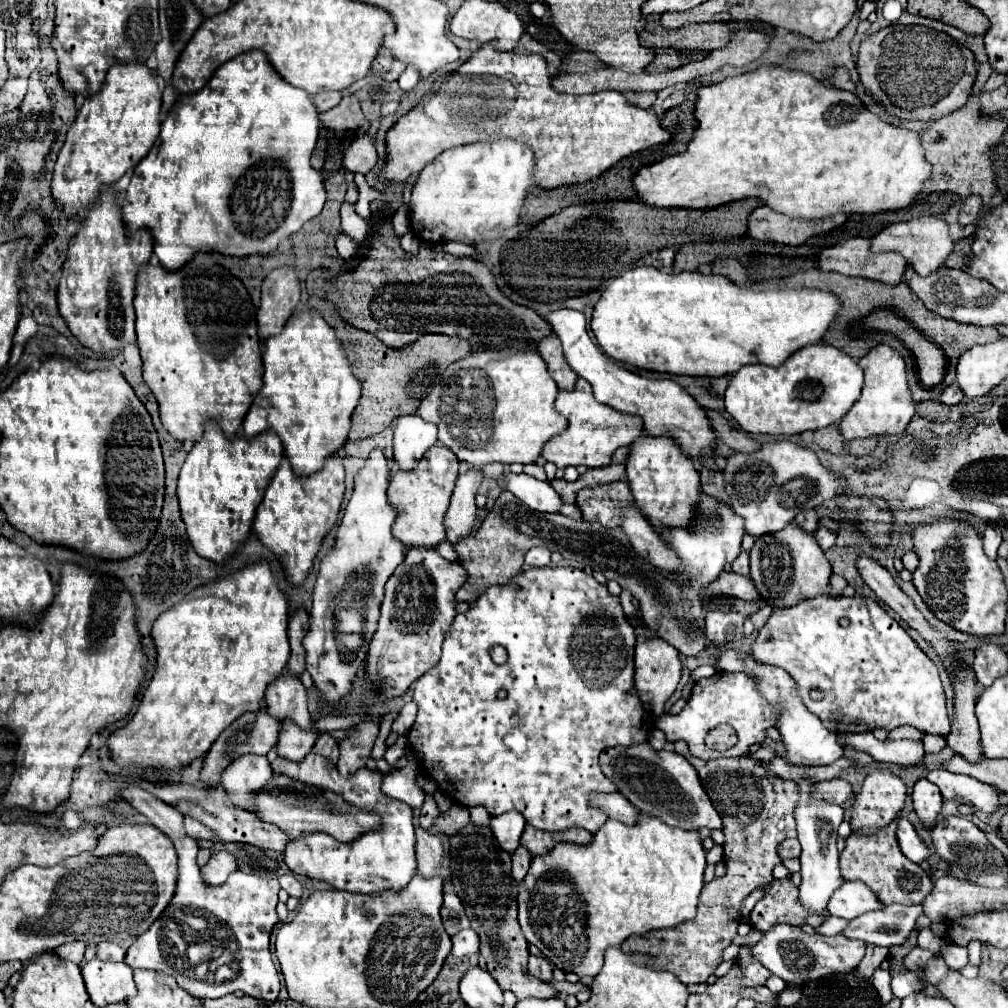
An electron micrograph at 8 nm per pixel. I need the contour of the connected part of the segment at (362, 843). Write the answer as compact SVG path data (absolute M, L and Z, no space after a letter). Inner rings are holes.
M309 752L301 764L293 764L291 760L281 760L281 756L271 762L273 772L285 774L301 784L309 784L321 790L331 790L337 792L347 804L369 810L375 816L379 816L381 826L377 830L365 832L357 836L353 842L339 842L333 840L333 836L325 832L313 832L299 836L295 840L289 840L289 848L283 852L285 864L303 876L323 880L331 884L337 890L347 890L347 892L381 892L385 888L391 890L401 890L403 886L409 884L413 874L417 872L415 864L415 834L413 834L413 808L405 802L393 800L381 792L383 784L383 772L379 770L367 770L359 768L355 774L343 778L337 772L335 764L329 764L325 756L317 756L315 752Z

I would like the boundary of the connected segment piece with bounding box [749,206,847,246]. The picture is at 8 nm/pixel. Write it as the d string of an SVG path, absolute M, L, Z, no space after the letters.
M759 206L749 216L749 236L757 240L797 246L811 236L823 234L831 228L841 226L845 220L847 220L845 214L835 214L835 216L817 218L817 220L797 220L781 212L775 212L769 206Z

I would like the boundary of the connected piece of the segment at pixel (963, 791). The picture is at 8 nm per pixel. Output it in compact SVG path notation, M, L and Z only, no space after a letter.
M935 768L927 774L927 778L929 778L929 782L939 786L943 798L957 798L957 800L969 802L983 812L993 812L999 806L997 790L989 784L983 784L983 782L971 778L971 776L953 774L949 770Z

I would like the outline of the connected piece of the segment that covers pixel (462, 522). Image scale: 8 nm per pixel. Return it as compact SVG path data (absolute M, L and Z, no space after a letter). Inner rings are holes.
M469 468L467 472L459 474L451 504L445 516L445 528L447 528L447 540L453 544L459 538L471 534L475 518L477 518L477 506L475 506L475 494L481 486L483 470Z

